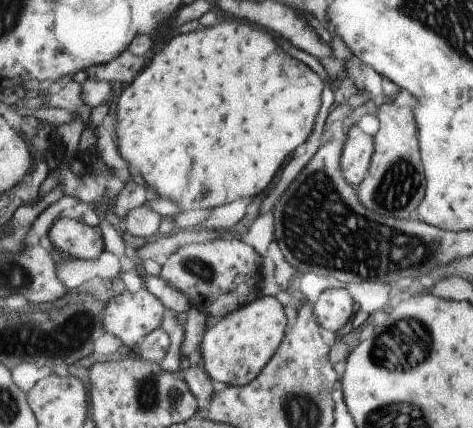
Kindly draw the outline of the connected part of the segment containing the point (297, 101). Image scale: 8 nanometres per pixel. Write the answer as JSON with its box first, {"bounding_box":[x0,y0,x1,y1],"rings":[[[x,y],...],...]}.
{"bounding_box":[112,21,324,212],"rings":[[[224,21],[218,27],[206,27],[188,35],[178,35],[174,37],[162,51],[156,53],[156,57],[152,59],[152,63],[148,63],[144,69],[134,78],[132,85],[124,87],[122,93],[118,96],[117,101],[117,122],[112,129],[115,129],[113,136],[114,144],[117,151],[125,162],[131,166],[137,167],[139,173],[147,184],[148,199],[162,198],[173,201],[180,212],[196,211],[196,209],[208,209],[225,206],[239,199],[246,197],[257,198],[256,195],[264,193],[268,189],[268,185],[274,181],[274,177],[278,175],[278,171],[286,165],[288,157],[292,157],[292,153],[304,145],[314,129],[316,117],[322,109],[322,91],[324,91],[324,81],[320,79],[320,75],[315,73],[304,63],[296,61],[292,55],[288,55],[286,51],[282,51],[276,43],[276,39],[256,27],[250,27],[248,23],[240,23],[240,21]]]}

